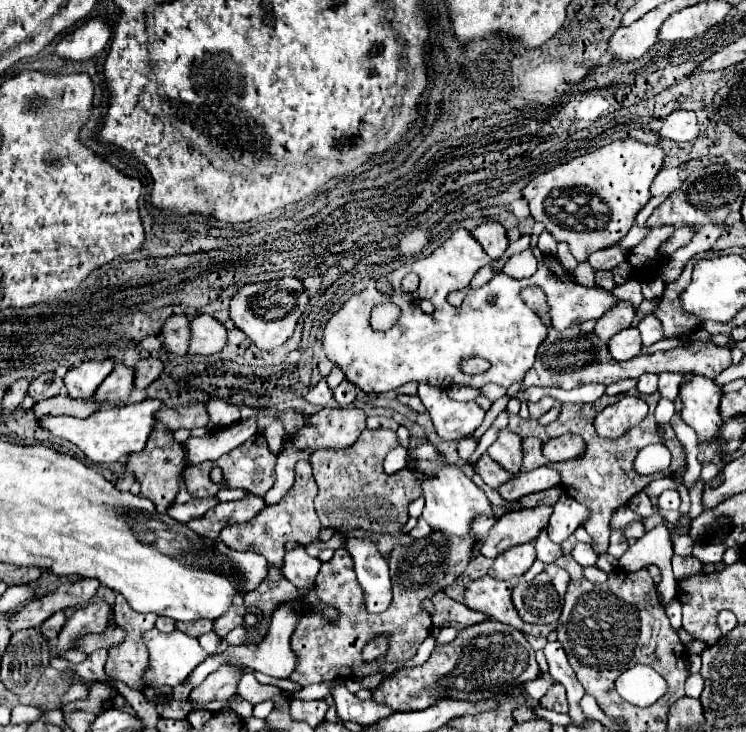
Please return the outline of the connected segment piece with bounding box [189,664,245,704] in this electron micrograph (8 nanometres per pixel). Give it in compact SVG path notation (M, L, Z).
M221 664L215 672L211 672L201 686L197 686L189 700L191 702L211 702L211 700L227 700L233 694L237 694L237 684L243 676L245 666L235 666L235 664Z

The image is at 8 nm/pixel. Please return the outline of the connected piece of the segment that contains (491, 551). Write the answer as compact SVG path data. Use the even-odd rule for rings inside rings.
M537 506L529 510L513 510L499 520L499 538L489 538L481 546L485 558L497 558L511 546L533 542L553 514L553 506Z

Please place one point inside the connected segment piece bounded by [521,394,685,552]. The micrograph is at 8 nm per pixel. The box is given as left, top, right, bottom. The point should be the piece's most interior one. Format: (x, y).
(603, 479)

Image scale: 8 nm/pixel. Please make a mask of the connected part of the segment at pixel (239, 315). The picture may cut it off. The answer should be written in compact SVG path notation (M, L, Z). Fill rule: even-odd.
M281 278L239 288L231 300L229 316L235 326L243 330L251 342L255 342L255 346L259 346L261 350L273 350L291 338L297 320L307 310L307 306L309 294L305 292L303 282L299 278Z

